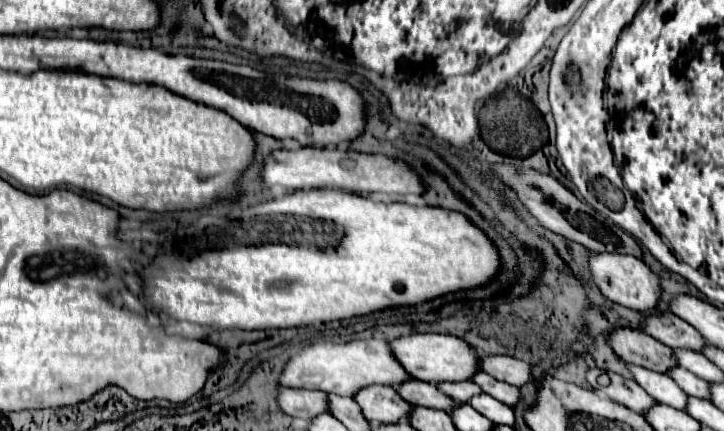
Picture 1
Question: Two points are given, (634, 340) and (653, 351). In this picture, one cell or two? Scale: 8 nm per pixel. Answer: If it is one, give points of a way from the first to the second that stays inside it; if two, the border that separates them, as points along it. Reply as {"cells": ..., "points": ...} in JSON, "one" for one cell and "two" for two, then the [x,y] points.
{"cells":"one","points":[[644,343]]}

